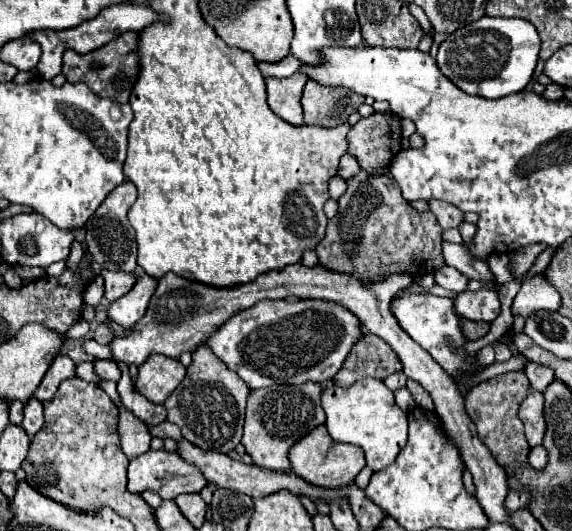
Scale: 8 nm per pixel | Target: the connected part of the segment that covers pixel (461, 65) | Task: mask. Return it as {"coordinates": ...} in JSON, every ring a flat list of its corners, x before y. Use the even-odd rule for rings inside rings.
{"coordinates":[[489,18,453,32,439,46,437,66,439,70,463,92,483,98,503,98,507,94,521,92,537,66,539,36,533,24,521,18]]}

